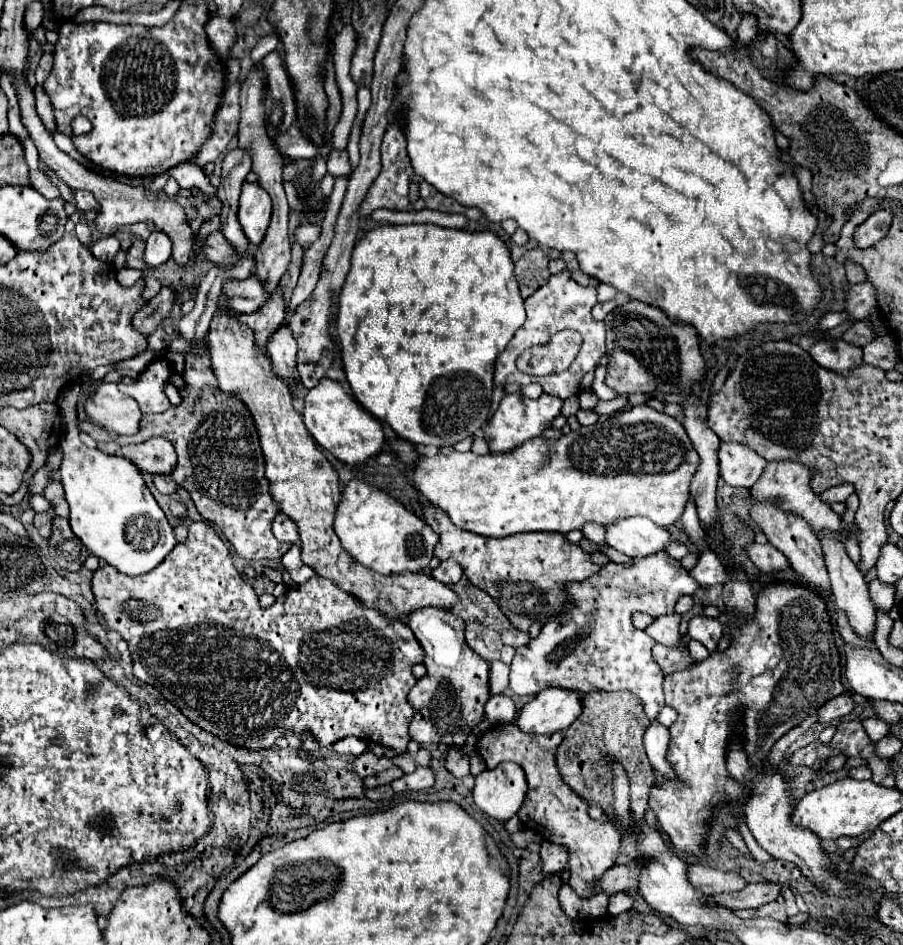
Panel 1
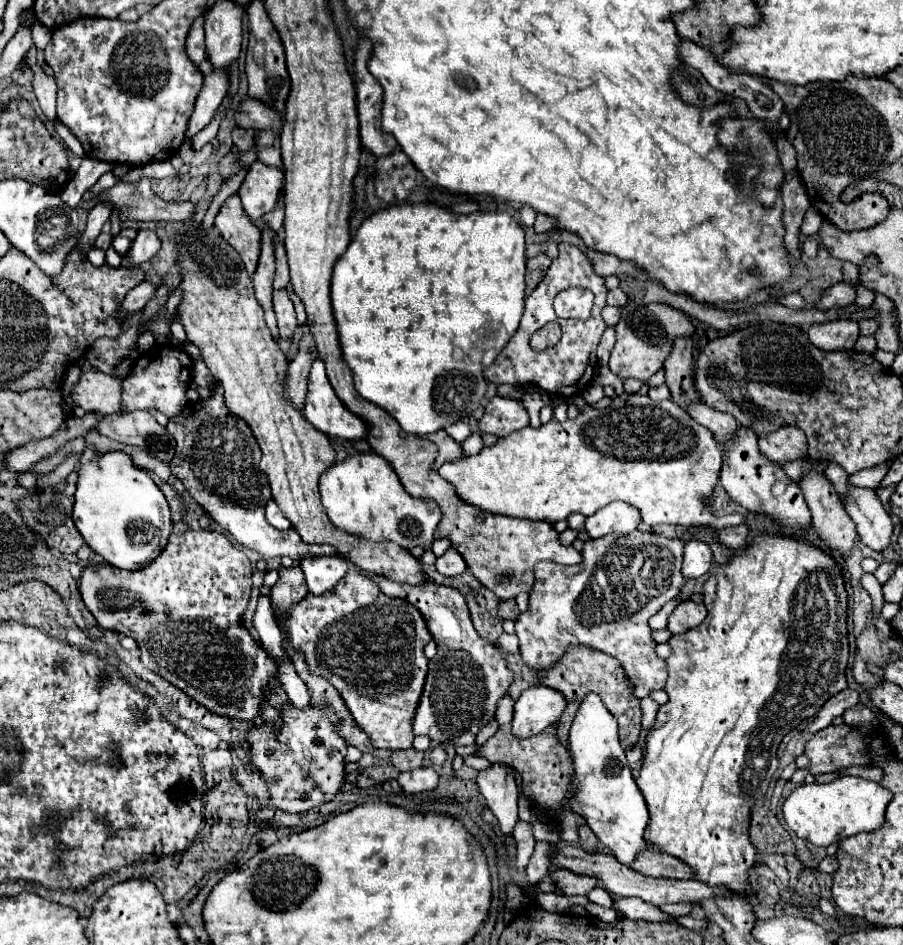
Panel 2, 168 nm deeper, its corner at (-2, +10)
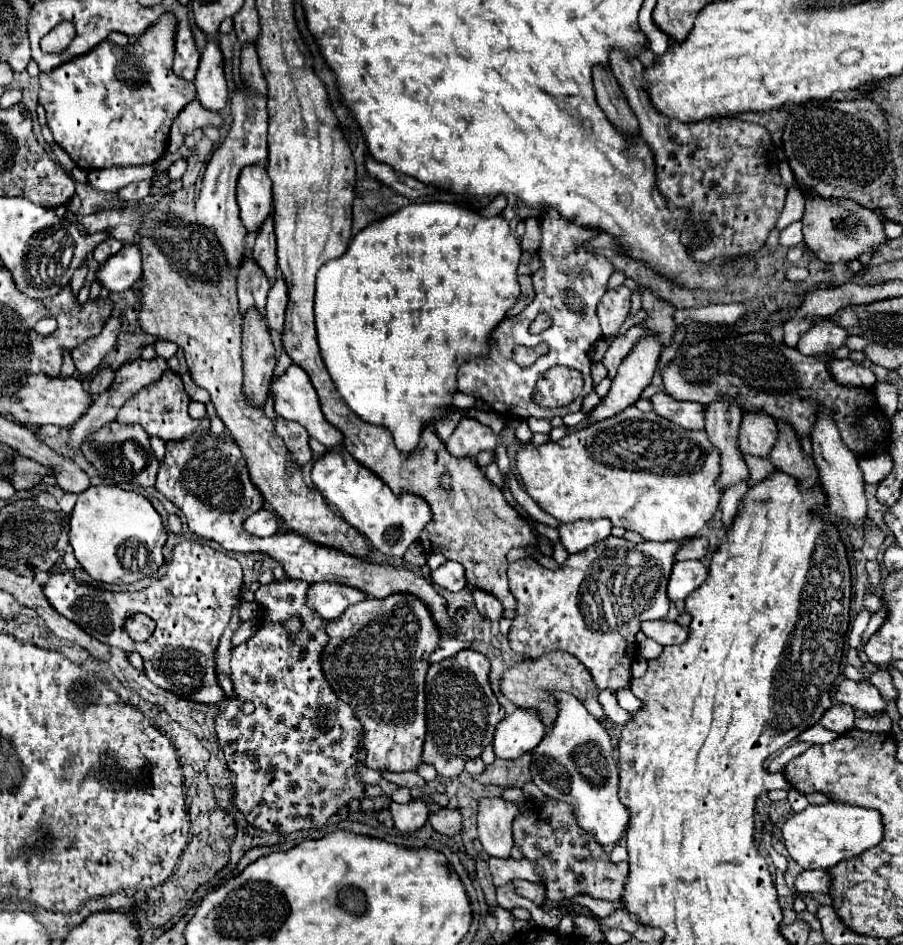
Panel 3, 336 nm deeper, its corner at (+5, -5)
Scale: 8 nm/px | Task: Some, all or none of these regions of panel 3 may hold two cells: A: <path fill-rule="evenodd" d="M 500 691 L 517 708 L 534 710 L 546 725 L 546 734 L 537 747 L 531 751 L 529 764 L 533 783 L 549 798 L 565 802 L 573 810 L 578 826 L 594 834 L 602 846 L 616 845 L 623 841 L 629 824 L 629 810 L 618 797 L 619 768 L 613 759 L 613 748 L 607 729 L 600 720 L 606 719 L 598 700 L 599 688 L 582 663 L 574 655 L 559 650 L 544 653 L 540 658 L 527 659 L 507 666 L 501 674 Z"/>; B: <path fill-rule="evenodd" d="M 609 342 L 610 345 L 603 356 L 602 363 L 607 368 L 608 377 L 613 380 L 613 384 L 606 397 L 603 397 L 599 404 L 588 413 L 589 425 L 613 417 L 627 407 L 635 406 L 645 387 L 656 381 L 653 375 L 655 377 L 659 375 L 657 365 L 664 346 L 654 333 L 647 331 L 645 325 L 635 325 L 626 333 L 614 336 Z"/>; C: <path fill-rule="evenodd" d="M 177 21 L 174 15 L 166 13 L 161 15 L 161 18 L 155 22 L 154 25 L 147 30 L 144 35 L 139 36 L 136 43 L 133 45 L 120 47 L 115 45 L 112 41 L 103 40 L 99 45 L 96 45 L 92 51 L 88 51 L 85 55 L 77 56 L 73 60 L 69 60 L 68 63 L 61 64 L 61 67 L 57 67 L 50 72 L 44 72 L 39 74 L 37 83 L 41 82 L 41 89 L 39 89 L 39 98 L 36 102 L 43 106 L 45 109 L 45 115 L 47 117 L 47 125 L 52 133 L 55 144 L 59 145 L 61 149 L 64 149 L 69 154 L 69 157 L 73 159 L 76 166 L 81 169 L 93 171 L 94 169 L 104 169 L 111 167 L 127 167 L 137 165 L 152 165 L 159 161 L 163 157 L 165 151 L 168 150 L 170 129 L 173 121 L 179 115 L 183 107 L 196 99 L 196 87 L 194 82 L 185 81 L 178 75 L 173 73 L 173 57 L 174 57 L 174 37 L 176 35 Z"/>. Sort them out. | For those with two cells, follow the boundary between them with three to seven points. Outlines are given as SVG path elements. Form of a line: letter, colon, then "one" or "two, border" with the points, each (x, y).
A: two, border (599, 720), (570, 692), (551, 689), (548, 693), (554, 698), (557, 712), (547, 728)
B: two, border (647, 331), (622, 359), (614, 377), (611, 379)
C: one

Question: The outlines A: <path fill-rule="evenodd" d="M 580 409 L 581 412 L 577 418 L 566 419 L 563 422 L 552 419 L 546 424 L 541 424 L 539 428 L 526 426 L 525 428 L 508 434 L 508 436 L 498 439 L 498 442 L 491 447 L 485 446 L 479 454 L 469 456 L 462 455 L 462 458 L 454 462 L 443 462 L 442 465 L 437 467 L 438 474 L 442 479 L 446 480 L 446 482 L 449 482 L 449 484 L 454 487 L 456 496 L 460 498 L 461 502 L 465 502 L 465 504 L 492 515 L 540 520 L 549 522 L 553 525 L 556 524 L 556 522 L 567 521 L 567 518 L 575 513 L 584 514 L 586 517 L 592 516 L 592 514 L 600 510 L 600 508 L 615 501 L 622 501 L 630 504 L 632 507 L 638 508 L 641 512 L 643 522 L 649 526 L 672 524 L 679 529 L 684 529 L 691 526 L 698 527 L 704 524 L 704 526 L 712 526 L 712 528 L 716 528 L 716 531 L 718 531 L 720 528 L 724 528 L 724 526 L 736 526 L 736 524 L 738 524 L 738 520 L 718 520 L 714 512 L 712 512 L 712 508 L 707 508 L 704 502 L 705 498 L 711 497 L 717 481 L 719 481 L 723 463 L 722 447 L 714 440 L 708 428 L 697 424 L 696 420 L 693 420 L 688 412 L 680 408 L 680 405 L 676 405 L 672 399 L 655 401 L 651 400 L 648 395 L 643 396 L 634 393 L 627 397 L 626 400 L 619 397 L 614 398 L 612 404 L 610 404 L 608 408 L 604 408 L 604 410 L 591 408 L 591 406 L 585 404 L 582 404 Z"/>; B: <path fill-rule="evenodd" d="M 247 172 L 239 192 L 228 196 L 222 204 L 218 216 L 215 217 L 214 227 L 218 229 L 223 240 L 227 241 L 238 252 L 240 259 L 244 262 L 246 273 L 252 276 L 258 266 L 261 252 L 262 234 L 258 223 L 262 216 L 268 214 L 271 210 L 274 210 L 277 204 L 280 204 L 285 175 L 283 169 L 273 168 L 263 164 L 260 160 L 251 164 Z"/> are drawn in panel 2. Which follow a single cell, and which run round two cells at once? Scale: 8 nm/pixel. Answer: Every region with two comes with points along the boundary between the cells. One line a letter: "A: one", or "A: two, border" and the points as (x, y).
A: one
B: two, border (239, 192), (238, 195), (243, 211), (257, 224)

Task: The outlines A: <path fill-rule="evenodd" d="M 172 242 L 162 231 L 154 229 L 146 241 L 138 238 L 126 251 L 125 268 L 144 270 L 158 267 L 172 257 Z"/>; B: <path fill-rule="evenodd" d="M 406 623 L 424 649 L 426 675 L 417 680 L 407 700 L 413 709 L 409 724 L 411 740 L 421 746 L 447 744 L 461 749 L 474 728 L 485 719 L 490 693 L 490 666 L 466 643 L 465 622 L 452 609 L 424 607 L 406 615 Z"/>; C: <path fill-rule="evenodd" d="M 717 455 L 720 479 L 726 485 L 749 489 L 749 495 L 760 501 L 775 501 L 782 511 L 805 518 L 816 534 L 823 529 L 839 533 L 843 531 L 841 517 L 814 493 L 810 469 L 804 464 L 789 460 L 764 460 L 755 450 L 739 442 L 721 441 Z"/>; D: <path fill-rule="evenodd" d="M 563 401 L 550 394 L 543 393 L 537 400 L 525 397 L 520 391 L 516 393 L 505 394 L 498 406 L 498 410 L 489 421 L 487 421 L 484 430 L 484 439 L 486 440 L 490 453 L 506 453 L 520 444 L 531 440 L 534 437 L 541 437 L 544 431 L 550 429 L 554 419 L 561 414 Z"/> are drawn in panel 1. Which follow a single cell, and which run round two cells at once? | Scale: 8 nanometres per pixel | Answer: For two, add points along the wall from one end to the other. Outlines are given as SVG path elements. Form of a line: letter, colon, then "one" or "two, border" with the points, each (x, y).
A: two, border (146, 241), (142, 250), (142, 261), (148, 267)
B: one
C: two, border (766, 460), (764, 468), (749, 489)
D: one

